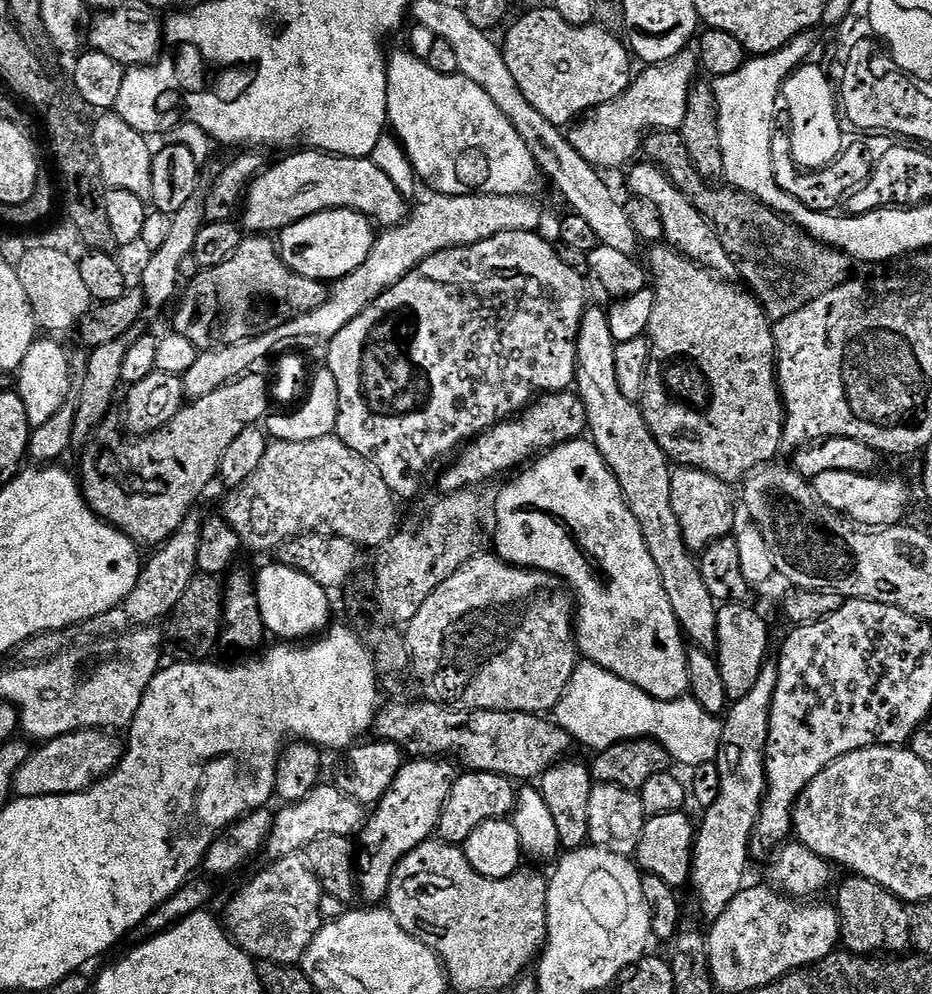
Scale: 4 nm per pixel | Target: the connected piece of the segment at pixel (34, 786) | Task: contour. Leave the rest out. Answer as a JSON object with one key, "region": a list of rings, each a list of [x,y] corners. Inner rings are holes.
{"region":[[[83,728],[81,732],[71,732],[65,736],[59,736],[53,740],[43,741],[37,750],[29,751],[26,762],[12,778],[12,791],[17,797],[21,796],[61,796],[62,794],[74,794],[75,792],[87,792],[93,783],[103,780],[120,765],[122,744],[115,740],[113,733],[99,728]]]}

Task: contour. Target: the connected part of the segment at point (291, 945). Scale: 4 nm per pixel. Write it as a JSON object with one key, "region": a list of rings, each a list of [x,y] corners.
{"region":[[[303,855],[273,860],[232,901],[222,923],[238,947],[253,961],[299,965],[322,926],[320,880]]]}

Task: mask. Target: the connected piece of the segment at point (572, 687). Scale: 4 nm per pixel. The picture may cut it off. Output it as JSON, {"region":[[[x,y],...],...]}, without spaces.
{"region":[[[577,663],[574,674],[554,709],[555,723],[568,731],[577,745],[603,750],[619,740],[657,740],[673,761],[685,764],[688,770],[699,764],[711,764],[720,749],[721,721],[706,714],[691,698],[659,700],[638,686],[630,686],[622,678],[602,670],[602,666]]]}

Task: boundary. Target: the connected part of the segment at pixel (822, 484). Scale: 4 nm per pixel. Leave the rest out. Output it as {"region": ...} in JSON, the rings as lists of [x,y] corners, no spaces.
{"region":[[[830,470],[830,474],[818,474],[814,487],[818,498],[826,506],[848,516],[863,527],[893,528],[905,519],[903,516],[908,508],[908,488],[896,476],[883,480],[880,474]]]}

